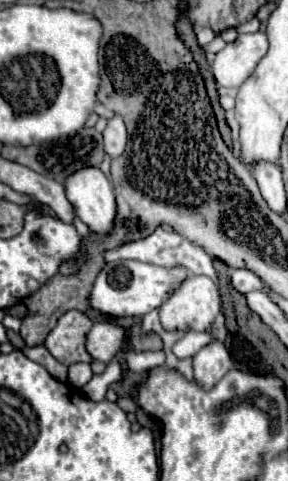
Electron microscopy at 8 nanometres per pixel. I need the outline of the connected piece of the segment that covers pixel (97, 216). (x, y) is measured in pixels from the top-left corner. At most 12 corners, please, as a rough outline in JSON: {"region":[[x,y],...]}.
{"region":[[99,168],[67,178],[79,220],[97,236],[113,232],[117,204]]}

